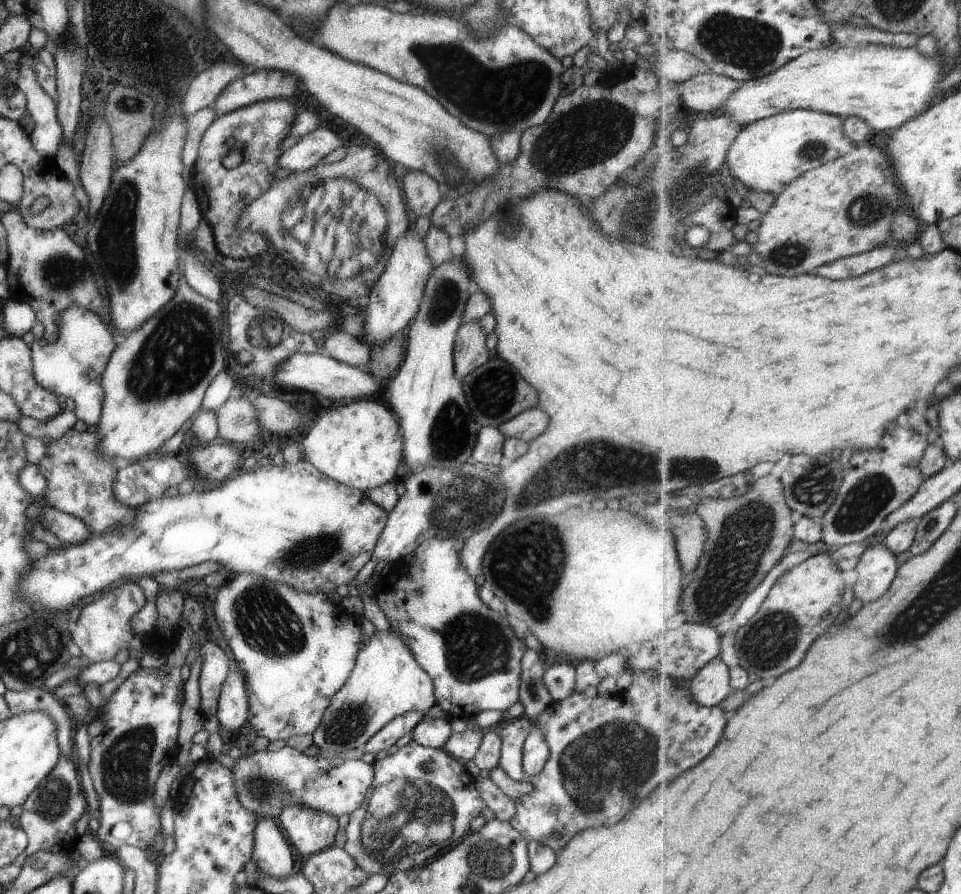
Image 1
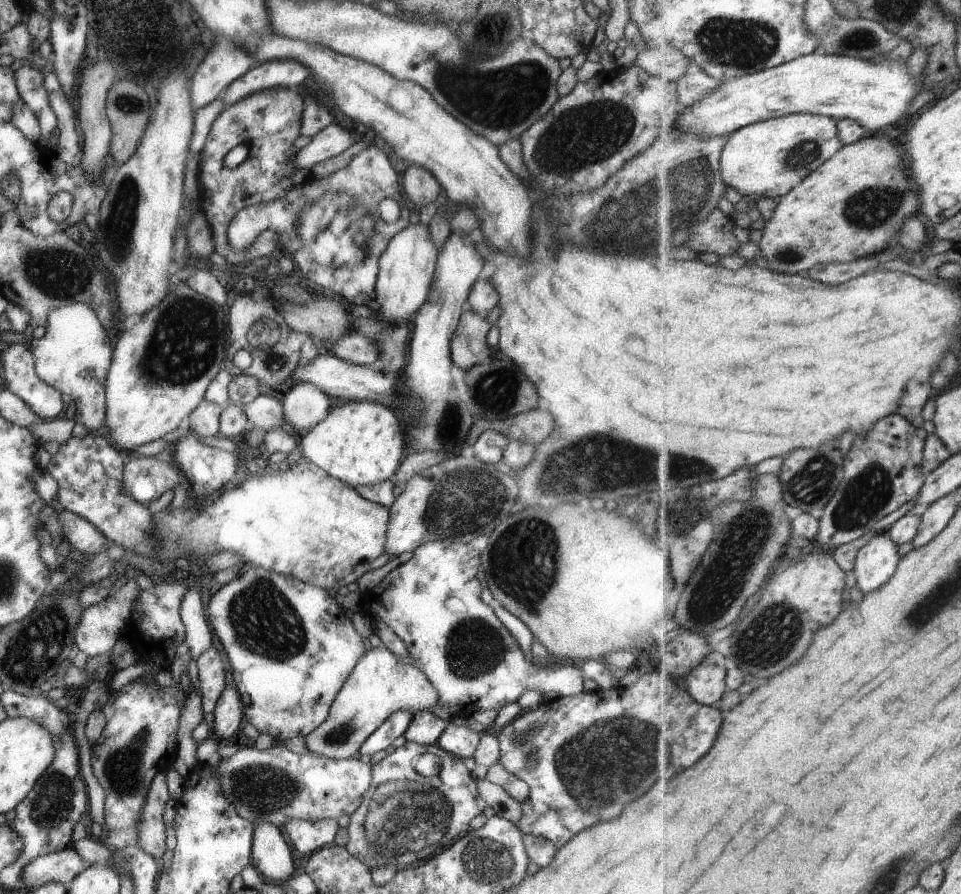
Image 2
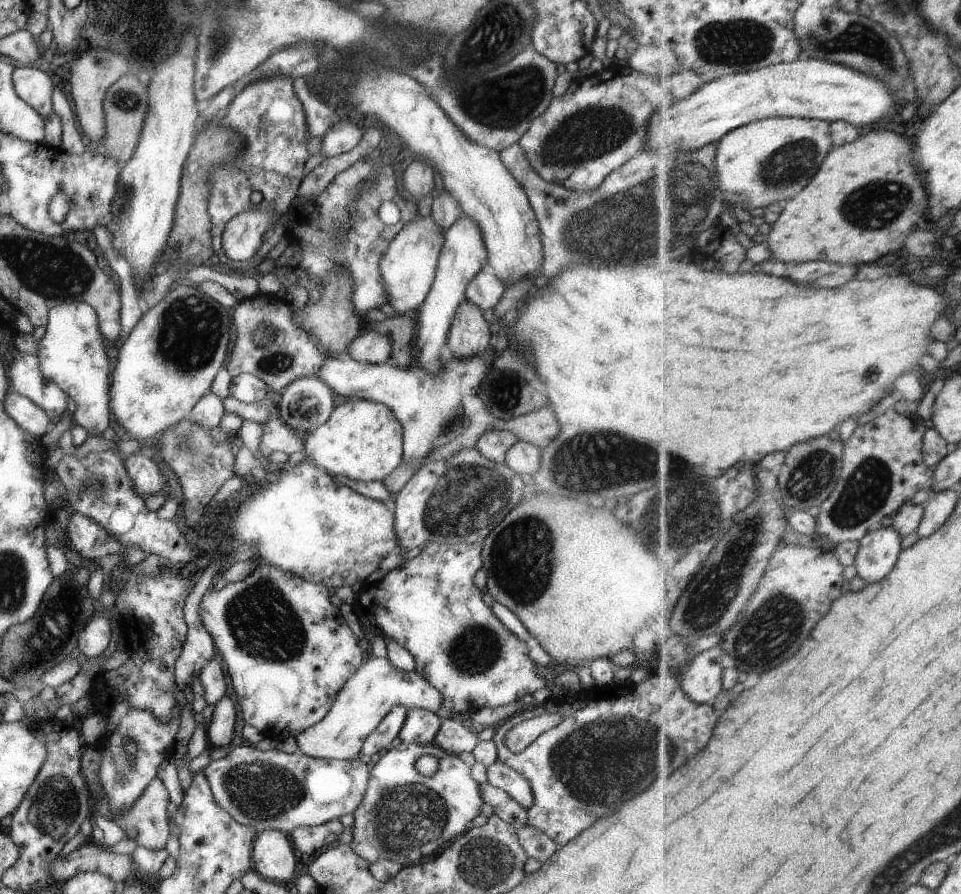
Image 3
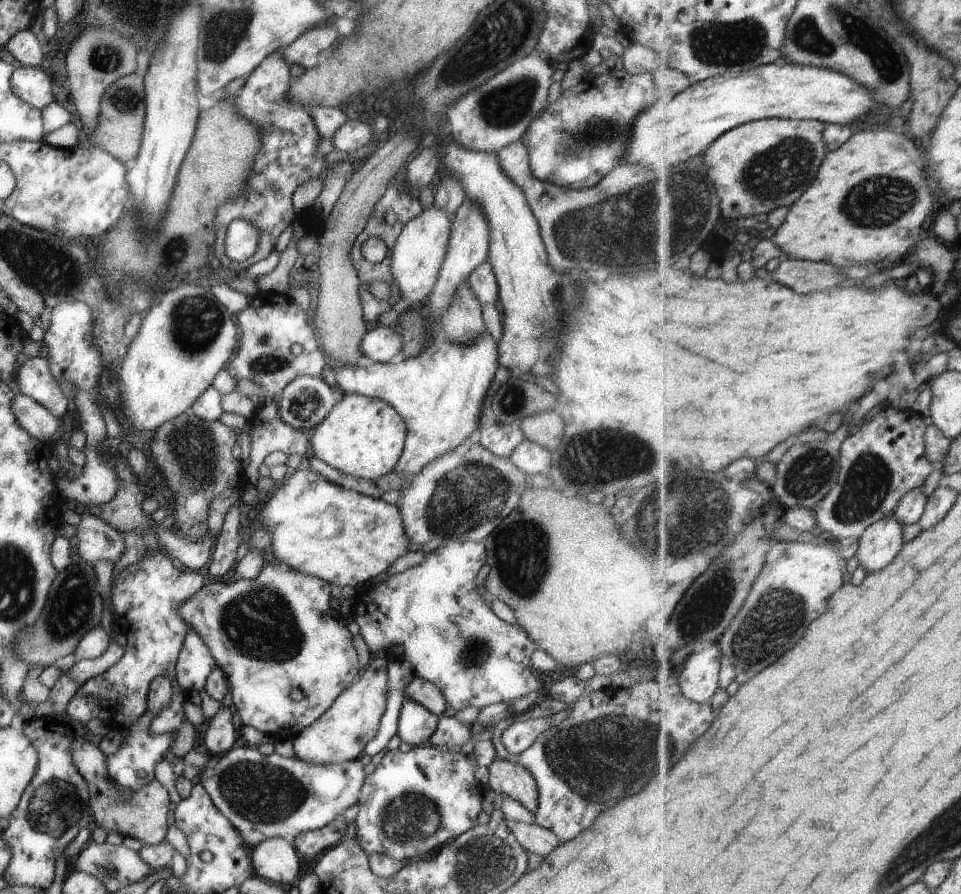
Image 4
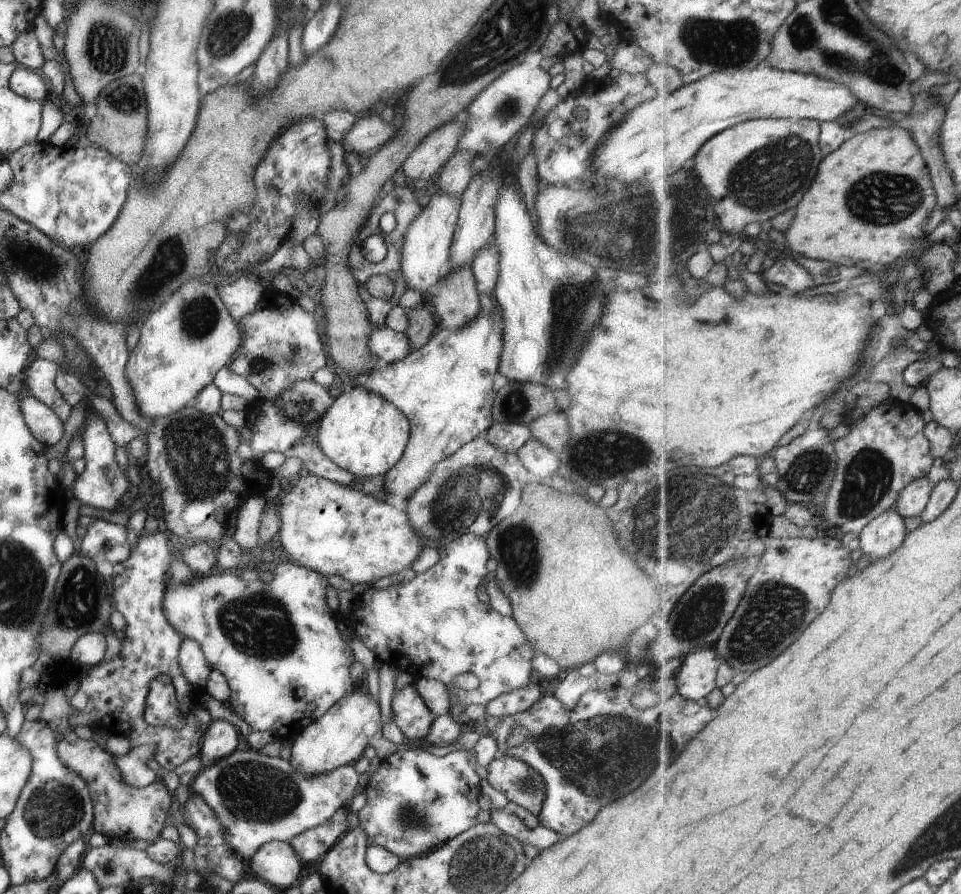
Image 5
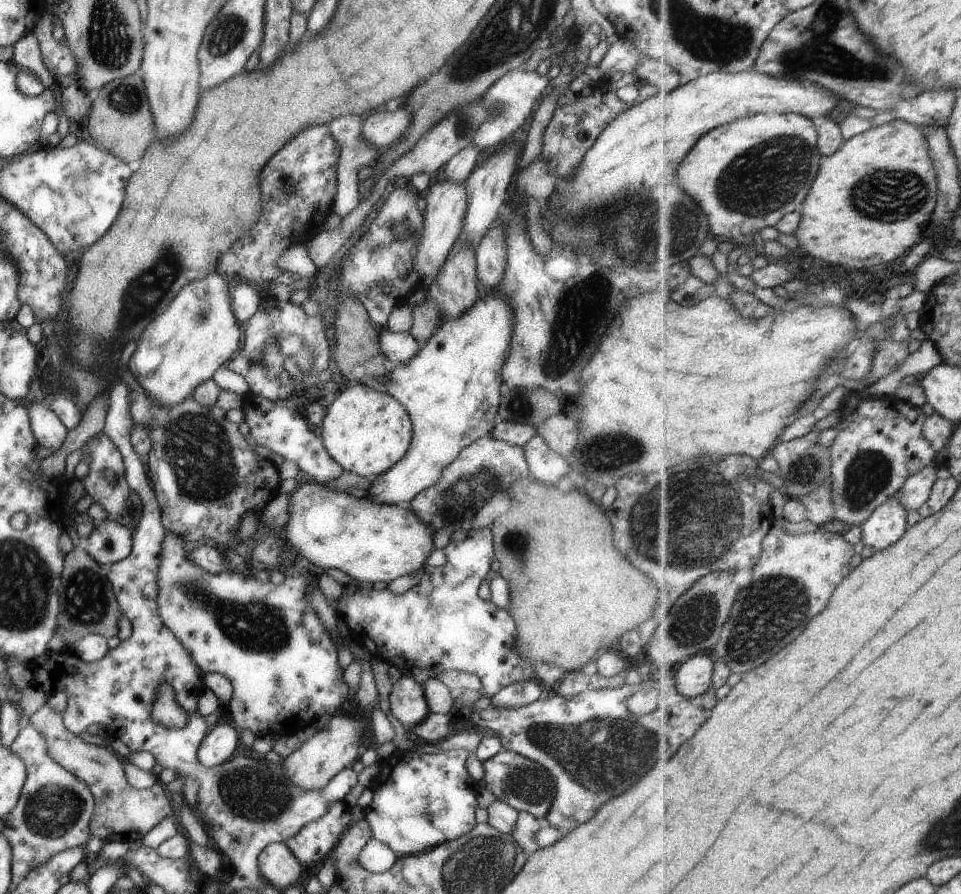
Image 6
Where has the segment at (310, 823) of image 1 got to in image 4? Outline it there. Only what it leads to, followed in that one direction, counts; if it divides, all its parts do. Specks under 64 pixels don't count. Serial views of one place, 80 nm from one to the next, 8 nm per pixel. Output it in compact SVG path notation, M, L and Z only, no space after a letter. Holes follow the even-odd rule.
M338 814L331 822L321 828L297 833L291 841L294 849L307 858L317 856L321 850L336 845L345 838L345 830L348 825L346 818Z

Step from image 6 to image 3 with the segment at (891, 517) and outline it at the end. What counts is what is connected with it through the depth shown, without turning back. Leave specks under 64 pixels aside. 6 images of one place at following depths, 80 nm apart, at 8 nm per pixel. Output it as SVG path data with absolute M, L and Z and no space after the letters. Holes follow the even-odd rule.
M884 523L876 531L868 532L861 540L856 558L857 574L867 584L885 578L900 557L901 535L892 523Z

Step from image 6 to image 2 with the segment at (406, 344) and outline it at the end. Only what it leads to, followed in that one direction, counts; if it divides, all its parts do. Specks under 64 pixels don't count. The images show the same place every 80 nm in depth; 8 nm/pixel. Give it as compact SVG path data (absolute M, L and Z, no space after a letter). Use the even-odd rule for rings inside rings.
M350 330L341 335L331 346L333 354L351 364L375 365L378 346L365 335Z

